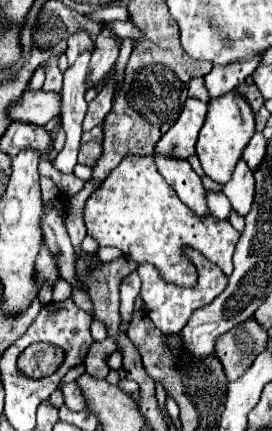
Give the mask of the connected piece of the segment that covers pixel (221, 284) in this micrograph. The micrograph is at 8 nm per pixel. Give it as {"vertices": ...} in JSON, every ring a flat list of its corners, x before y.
{"vertices":[[188,250,186,252,188,258,192,258,192,262,198,268,198,282,192,288,182,288,182,286,172,286,170,282,164,282,158,274,158,270,152,264,140,264,138,268,138,276,142,280,142,290,140,296,144,300,144,310,148,314,148,318,154,322,154,326,158,330,162,330,164,334,178,334,188,318,192,316,194,310,198,310,204,304,210,304,226,286,228,286,228,276,212,262,208,262,200,252,196,250]]}

